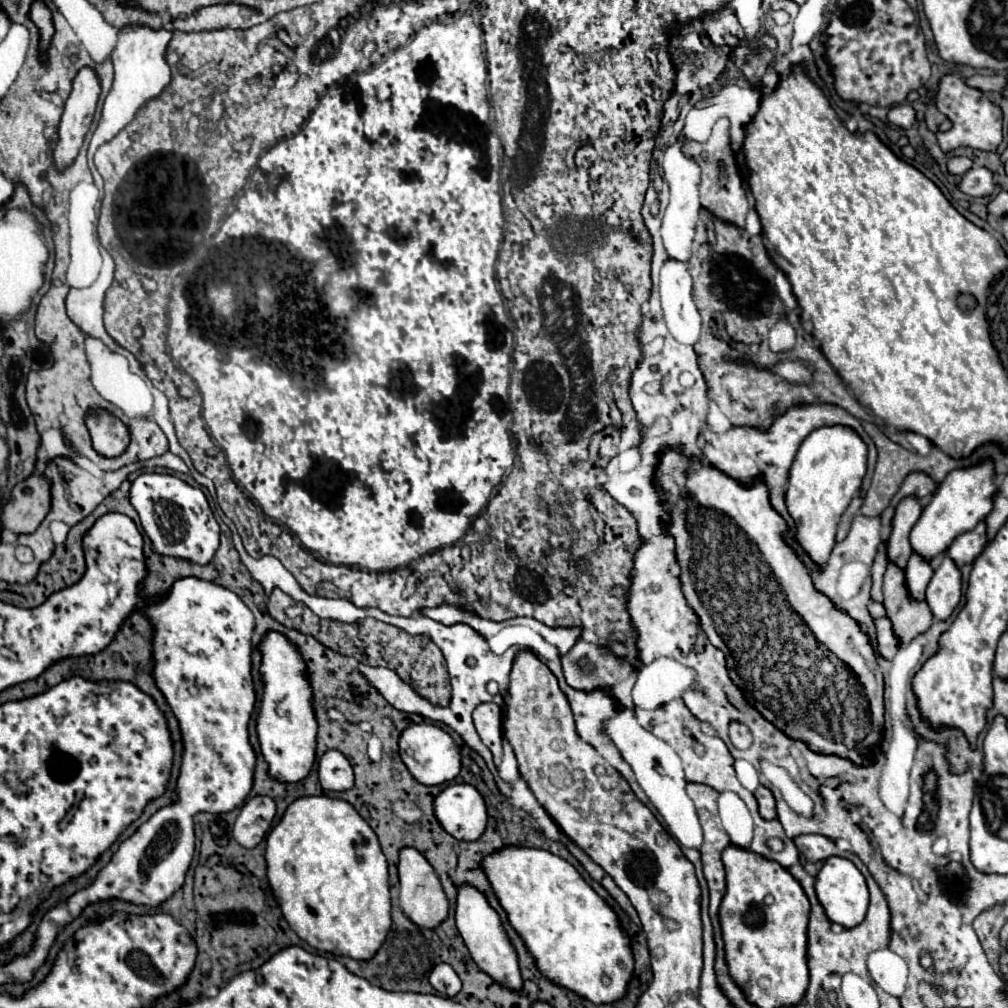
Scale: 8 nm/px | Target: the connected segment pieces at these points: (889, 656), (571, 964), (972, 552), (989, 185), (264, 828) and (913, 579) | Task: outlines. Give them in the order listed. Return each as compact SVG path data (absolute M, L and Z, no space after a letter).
M877 618L875 620L875 630L877 630L877 652L885 658L885 660L893 660L893 656L899 650L899 642L893 634L891 622L887 618Z
M505 846L505 850L489 854L489 858L481 862L481 870L489 878L489 884L493 886L493 892L497 894L509 924L523 938L537 970L541 970L545 978L593 1004L613 1004L627 994L635 964L629 934L621 926L613 908L581 878L581 874L567 860L551 854L549 850Z
M979 522L973 532L965 532L953 540L953 544L947 550L947 556L955 562L957 568L963 568L965 564L971 564L985 548L987 544L987 532L985 522Z
M973 166L967 174L963 174L963 180L959 184L959 190L973 198L989 196L993 192L993 188L995 188L993 174L983 166Z
M255 796L249 798L237 820L233 836L243 848L255 848L271 828L275 816L275 802L269 796Z
M913 554L905 568L905 586L913 600L917 600L917 602L925 600L925 588L927 588L931 576L933 576L933 570L931 570L929 562L925 562L921 556Z

